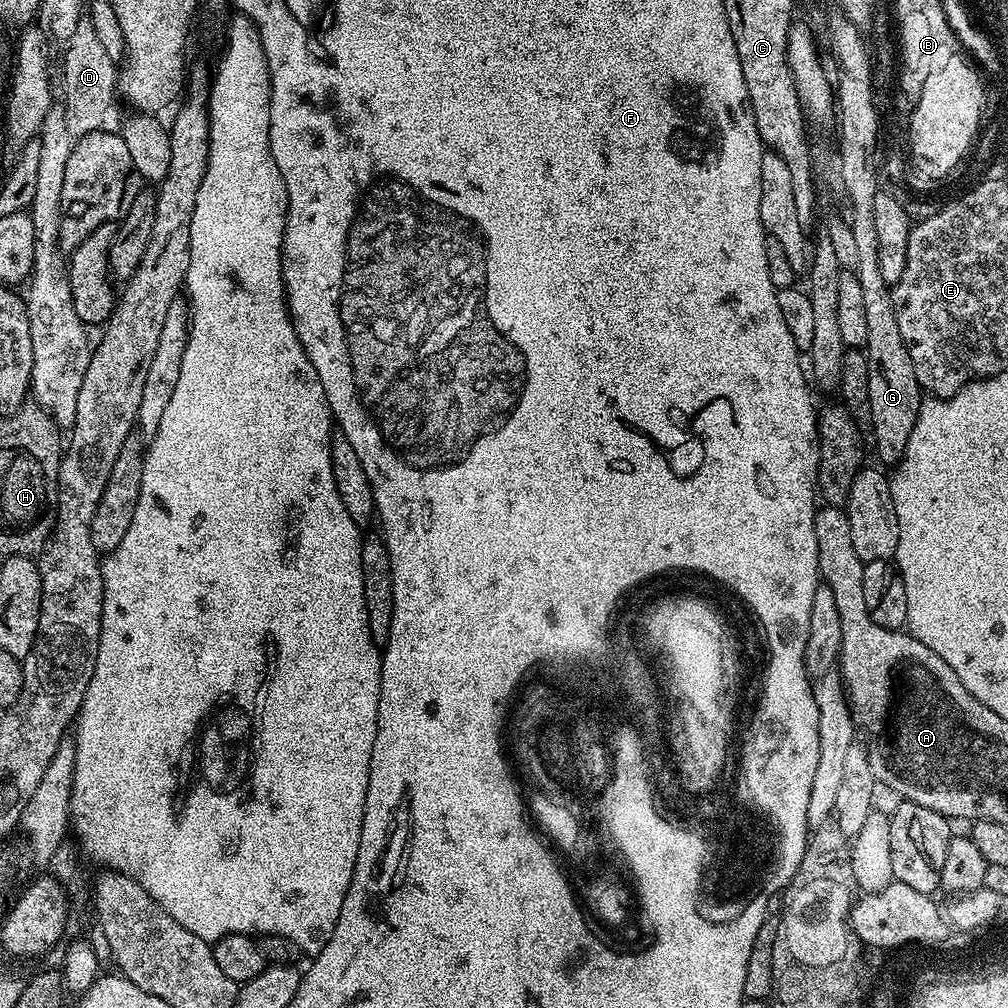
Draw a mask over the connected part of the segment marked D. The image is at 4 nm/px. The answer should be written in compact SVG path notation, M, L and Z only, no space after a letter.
M82 22L74 30L64 48L64 117L69 134L79 138L91 132L101 131L108 120L108 111L112 108L112 99L118 96L118 64L112 61L106 45L100 36Z

